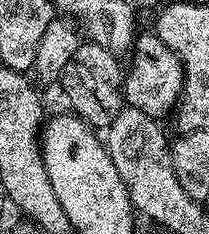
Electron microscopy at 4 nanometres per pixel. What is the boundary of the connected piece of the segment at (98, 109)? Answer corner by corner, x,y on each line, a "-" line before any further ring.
90,42
80,43
79,49
73,54
73,58
69,58
69,62
65,62
65,70
61,74
61,85
63,84
63,92
67,95
68,102
71,103
70,111
87,121
96,130
107,129
113,122
113,118
117,118
119,111
125,107
123,98
124,69
121,64
119,68
119,63
121,63
120,57
114,56
108,48

